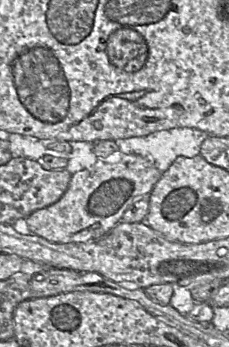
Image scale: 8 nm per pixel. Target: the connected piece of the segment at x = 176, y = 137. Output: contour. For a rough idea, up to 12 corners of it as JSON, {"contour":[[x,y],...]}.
{"contour":[[179,127],[115,141],[163,173],[208,133]]}

